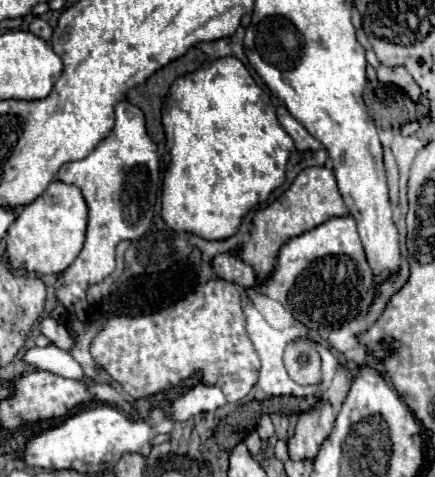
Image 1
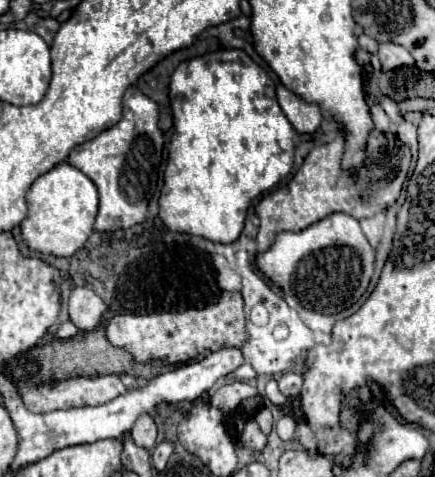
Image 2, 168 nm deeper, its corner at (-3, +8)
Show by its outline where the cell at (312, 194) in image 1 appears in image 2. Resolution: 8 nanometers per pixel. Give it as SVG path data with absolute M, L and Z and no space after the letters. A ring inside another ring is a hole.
M338 134L336 140L324 146L316 146L306 156L304 164L286 186L270 192L266 198L258 202L256 206L256 214L260 218L260 228L256 236L258 252L264 252L274 242L278 232L304 230L310 224L334 212L346 212L358 220L368 218L374 216L380 208L388 208L396 202L410 166L410 150L406 146L394 140L392 134L370 134L368 160L358 180L352 180L348 174L342 172L340 168L342 154L344 154L344 138L342 134Z

